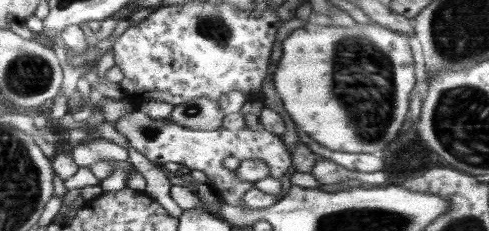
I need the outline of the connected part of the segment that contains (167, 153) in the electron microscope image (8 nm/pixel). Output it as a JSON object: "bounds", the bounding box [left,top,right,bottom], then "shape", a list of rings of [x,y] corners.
{"bounds":[114,109,291,207],"shape":[[[135,109],[126,113],[114,124],[117,131],[127,136],[129,144],[152,160],[156,164],[165,165],[167,162],[182,163],[189,169],[201,170],[208,178],[209,183],[217,191],[219,199],[233,206],[245,207],[242,196],[254,187],[254,182],[247,182],[236,177],[234,171],[224,166],[225,158],[236,156],[242,160],[256,160],[261,165],[267,164],[270,176],[281,178],[291,166],[290,152],[287,152],[283,141],[271,131],[251,130],[245,127],[243,130],[233,132],[222,126],[215,130],[193,130],[173,122],[170,118],[151,119],[147,114]]]}

